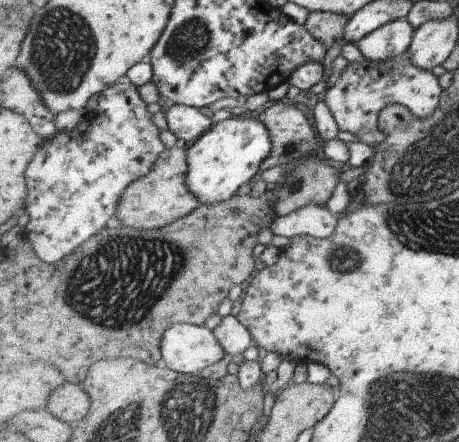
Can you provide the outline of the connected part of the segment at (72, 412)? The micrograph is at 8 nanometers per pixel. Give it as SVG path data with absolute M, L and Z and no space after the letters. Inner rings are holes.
M66 383L58 391L54 391L48 407L57 419L72 425L79 425L88 415L90 395L84 391L84 387Z

